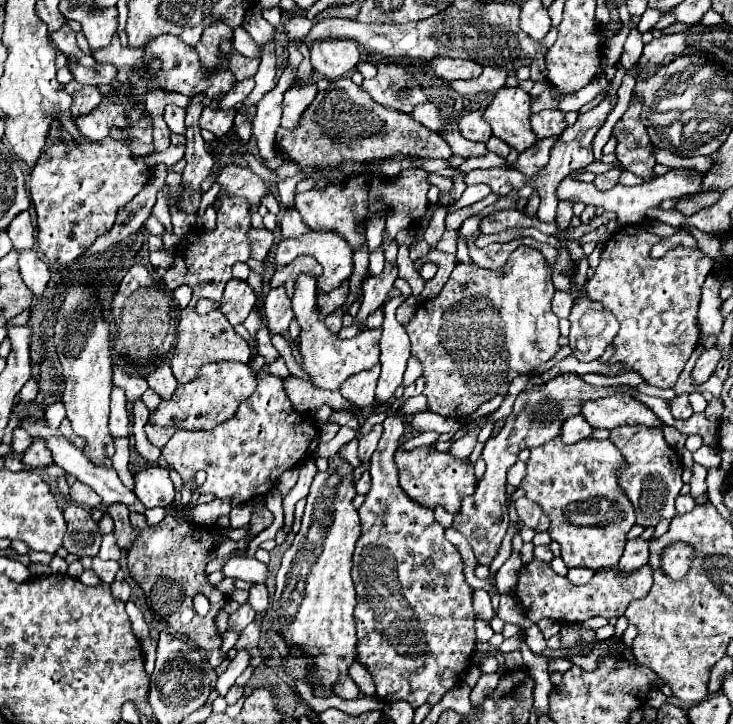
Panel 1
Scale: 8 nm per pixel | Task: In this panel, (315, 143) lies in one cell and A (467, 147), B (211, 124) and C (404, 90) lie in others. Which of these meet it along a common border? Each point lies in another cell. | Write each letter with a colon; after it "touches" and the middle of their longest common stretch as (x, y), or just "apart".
A: touches (447, 143)
B: apart
C: touches (382, 105)

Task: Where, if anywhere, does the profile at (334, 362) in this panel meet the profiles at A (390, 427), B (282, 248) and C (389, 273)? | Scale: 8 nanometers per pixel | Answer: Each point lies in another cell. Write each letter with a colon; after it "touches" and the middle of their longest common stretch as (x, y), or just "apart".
A: apart
B: touches (316, 285)
C: touches (349, 337)

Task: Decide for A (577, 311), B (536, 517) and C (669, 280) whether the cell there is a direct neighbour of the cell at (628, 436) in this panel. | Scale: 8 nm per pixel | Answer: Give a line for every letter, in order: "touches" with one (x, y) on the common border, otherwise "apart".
A: apart
B: apart
C: apart

